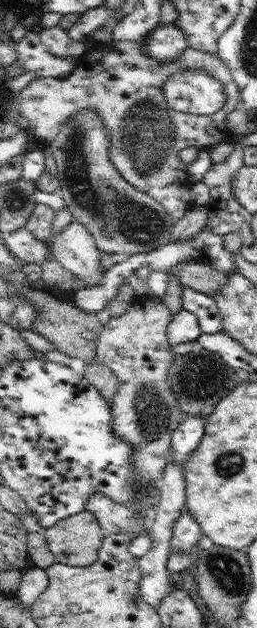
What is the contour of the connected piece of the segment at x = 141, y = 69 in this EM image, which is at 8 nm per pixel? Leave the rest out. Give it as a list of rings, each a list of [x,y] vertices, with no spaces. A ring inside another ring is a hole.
[[[146,38],[140,41],[113,39],[112,42],[115,42],[113,51],[99,59],[101,67],[111,71],[91,71],[89,75],[70,73],[63,80],[55,77],[35,78],[16,95],[20,115],[33,128],[35,139],[50,145],[71,116],[75,116],[79,110],[95,110],[103,120],[103,126],[109,130],[109,158],[115,170],[135,189],[158,201],[173,219],[181,220],[195,203],[191,199],[192,186],[186,174],[186,164],[179,159],[179,152],[191,147],[211,149],[219,143],[234,140],[225,123],[227,114],[240,107],[239,85],[235,84],[230,69],[218,55],[191,48],[175,61],[165,63],[148,55]],[[184,68],[204,70],[211,78],[221,81],[227,93],[224,108],[212,116],[170,109],[163,93],[163,84]]]

